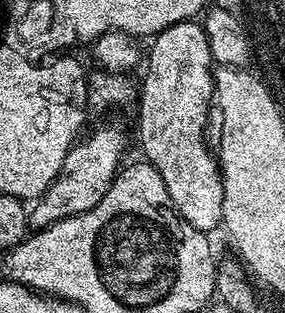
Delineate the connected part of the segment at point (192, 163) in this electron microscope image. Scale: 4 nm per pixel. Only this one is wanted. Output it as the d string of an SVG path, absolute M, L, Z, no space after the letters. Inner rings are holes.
M194 19L190 20L182 20L180 24L174 24L173 26L169 26L167 29L165 29L164 32L159 32L156 34L156 36L153 37L153 39L150 41L151 44L151 52L150 48L149 51L146 53L145 56L145 68L147 64L147 73L143 76L143 84L141 80L141 89L137 98L137 109L139 108L139 144L141 147L143 147L143 152L145 155L146 163L152 164L154 168L156 168L157 171L161 174L163 181L165 182L167 189L170 192L170 198L172 200L172 204L175 207L175 211L179 213L180 216L182 216L183 220L189 222L194 228L198 230L198 232L205 232L208 234L214 233L213 230L216 227L217 229L222 225L223 223L223 173L221 171L221 167L219 165L216 153L213 151L212 145L211 148L209 145L207 145L207 115L211 112L211 104L213 108L213 97L216 95L215 93L215 73L213 71L213 59L211 57L211 46L209 44L209 38L205 34L205 30L203 29L202 23L196 22Z

